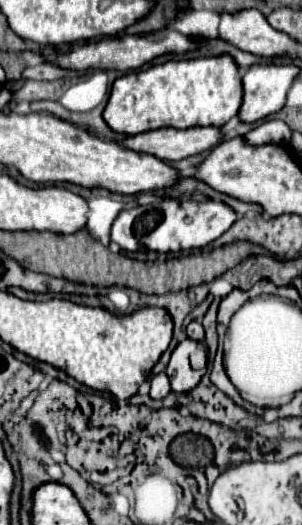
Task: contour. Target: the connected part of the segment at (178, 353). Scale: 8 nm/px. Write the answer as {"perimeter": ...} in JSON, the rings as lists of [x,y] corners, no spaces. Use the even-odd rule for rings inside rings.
{"perimeter":[[[185,338],[183,342],[179,342],[179,346],[173,350],[171,360],[167,364],[165,374],[171,380],[171,388],[177,394],[187,394],[189,390],[193,390],[193,386],[197,386],[197,382],[203,378],[205,370],[193,370],[189,366],[189,354],[191,348],[195,348],[197,342]]]}

